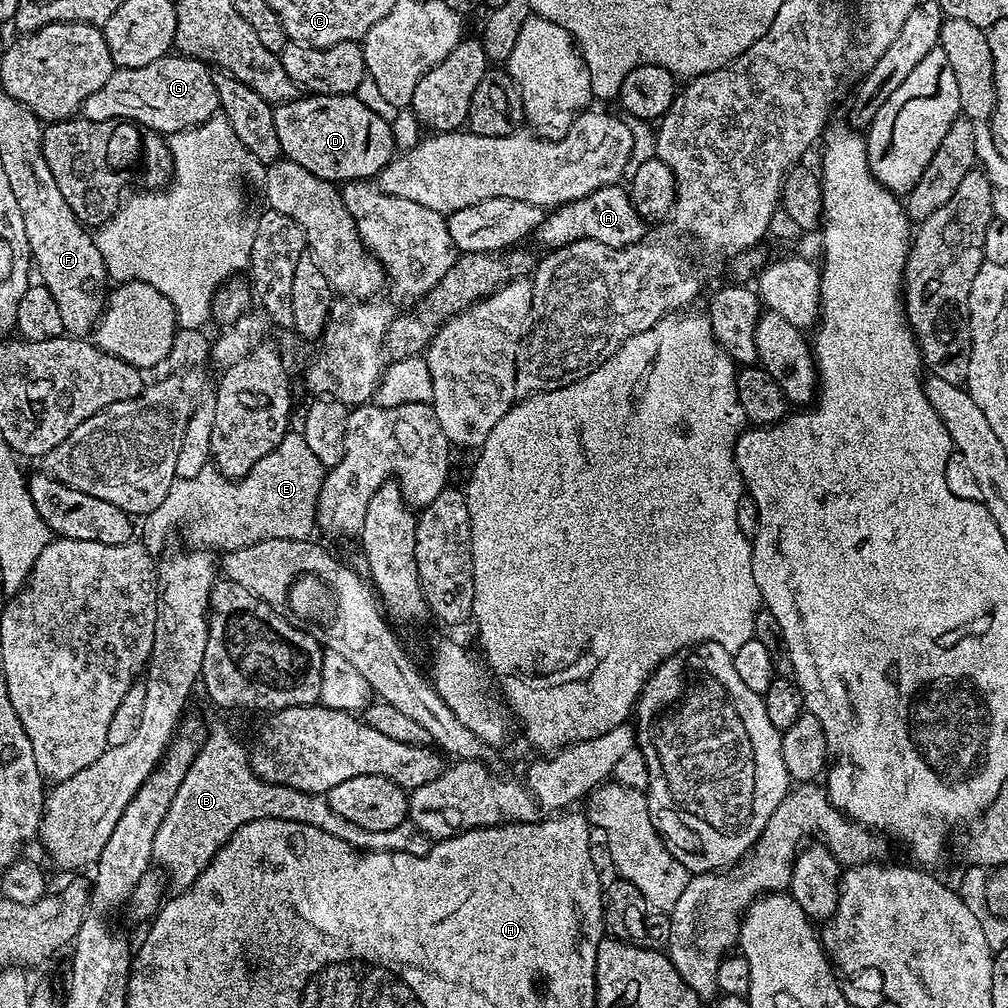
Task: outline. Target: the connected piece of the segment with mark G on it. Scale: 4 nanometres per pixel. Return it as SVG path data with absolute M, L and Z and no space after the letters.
M179 54L158 58L158 62L150 62L150 66L116 68L110 78L106 78L102 90L84 99L83 119L94 122L130 120L161 134L197 128L217 115L220 106L213 73L208 71L210 68L205 61Z

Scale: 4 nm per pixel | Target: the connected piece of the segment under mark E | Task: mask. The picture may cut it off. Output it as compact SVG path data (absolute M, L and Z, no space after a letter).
M289 431L288 435L282 438L282 442L278 442L278 446L274 450L270 450L270 454L266 454L266 458L262 458L256 463L245 476L239 477L239 480L235 480L222 475L219 468L212 463L204 465L202 470L190 480L181 480L179 478L172 481L170 488L166 492L165 501L158 509L152 511L150 515L143 517L142 524L142 537L140 537L141 543L145 547L152 548L154 544L162 544L166 540L166 536L174 531L176 528L183 528L188 532L189 536L200 542L201 547L211 548L221 551L232 551L234 549L242 549L246 546L254 546L254 542L262 542L263 540L269 540L270 538L290 538L291 540L307 540L317 531L318 525L316 523L316 499L320 493L320 487L324 481L325 468L322 466L322 462L318 462L318 454L314 454L314 450L310 450L310 446L306 446L306 438L299 431Z

